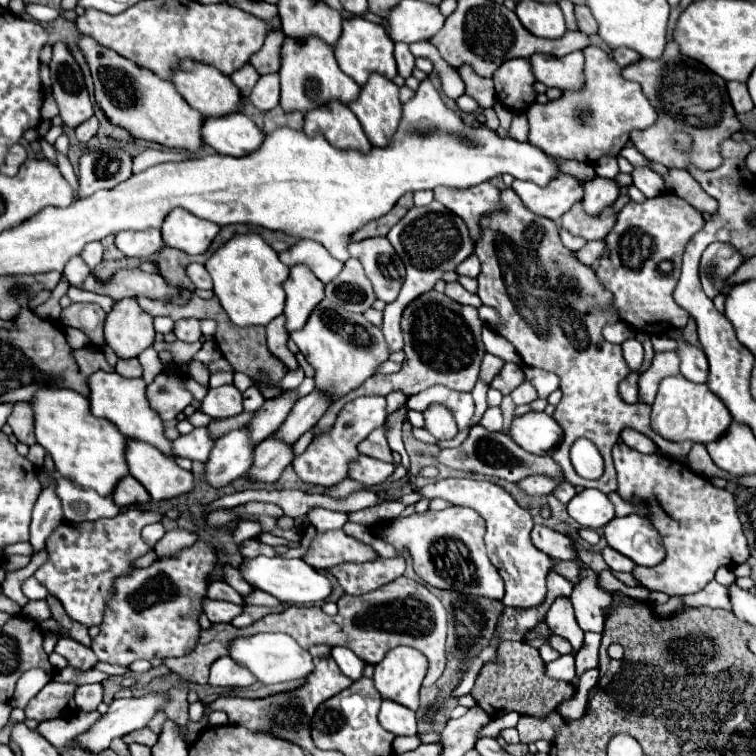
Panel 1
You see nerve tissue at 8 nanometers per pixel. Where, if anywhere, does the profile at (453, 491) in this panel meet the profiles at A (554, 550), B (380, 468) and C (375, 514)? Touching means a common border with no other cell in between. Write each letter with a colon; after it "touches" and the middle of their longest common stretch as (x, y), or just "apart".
A: touches (538, 548)
B: apart
C: touches (402, 501)

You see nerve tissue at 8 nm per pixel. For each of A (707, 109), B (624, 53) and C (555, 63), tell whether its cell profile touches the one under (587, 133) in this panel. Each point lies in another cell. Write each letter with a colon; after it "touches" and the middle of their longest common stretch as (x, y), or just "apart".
A: touches (647, 100)
B: touches (614, 60)
C: touches (583, 74)

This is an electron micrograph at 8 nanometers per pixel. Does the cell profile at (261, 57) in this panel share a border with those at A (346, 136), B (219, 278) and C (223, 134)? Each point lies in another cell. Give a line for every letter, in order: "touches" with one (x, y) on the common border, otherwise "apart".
A: apart
B: apart
C: apart

